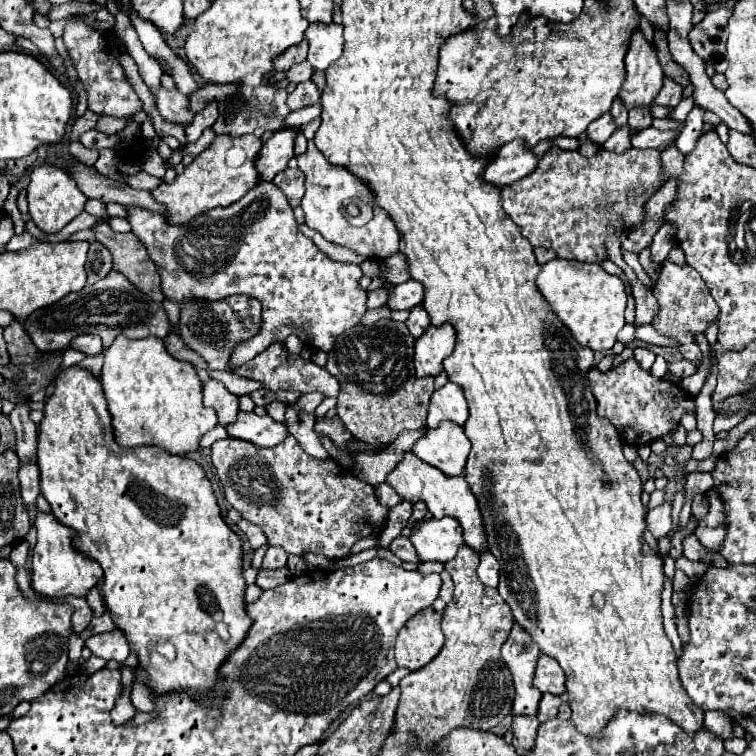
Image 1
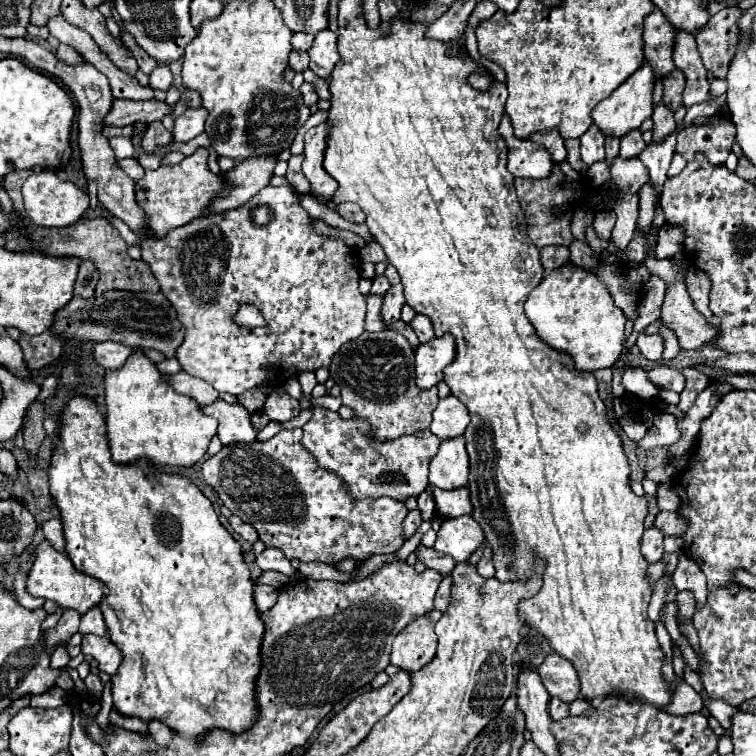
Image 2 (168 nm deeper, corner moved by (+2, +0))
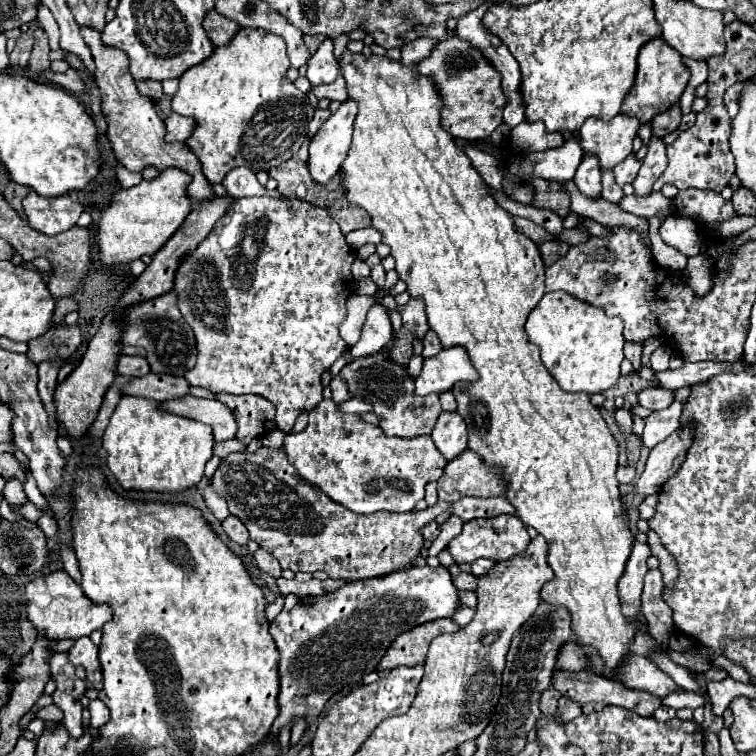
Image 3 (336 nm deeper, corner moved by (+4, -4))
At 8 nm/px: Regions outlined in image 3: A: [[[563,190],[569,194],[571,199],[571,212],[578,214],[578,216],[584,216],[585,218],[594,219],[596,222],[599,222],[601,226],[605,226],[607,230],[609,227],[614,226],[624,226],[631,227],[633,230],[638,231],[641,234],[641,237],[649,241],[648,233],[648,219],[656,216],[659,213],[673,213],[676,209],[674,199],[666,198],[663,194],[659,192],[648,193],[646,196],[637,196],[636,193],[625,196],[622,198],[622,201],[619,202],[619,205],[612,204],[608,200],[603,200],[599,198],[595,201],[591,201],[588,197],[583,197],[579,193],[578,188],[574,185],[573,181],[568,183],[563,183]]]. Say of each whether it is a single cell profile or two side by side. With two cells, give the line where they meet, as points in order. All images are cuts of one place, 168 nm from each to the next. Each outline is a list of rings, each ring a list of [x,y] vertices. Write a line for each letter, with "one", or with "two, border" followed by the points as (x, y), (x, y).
A: two, border (619, 204), (625, 211), (647, 219)

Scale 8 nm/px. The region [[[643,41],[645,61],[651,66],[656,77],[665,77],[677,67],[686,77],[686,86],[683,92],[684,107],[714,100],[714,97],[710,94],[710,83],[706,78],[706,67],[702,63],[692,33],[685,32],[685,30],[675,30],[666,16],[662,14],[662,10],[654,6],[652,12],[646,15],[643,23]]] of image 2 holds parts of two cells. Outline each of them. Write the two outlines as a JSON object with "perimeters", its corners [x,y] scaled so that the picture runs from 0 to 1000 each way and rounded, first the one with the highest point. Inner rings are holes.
{"perimeters":[[[[868,8],[851,30],[853,81],[868,102],[880,102],[896,89],[890,82],[893,38]]],[[[906,40],[893,41],[890,82],[907,102],[907,114],[903,122],[905,142],[944,132],[939,124],[939,110],[934,103],[934,89],[929,83],[915,44],[906,42]]]]}

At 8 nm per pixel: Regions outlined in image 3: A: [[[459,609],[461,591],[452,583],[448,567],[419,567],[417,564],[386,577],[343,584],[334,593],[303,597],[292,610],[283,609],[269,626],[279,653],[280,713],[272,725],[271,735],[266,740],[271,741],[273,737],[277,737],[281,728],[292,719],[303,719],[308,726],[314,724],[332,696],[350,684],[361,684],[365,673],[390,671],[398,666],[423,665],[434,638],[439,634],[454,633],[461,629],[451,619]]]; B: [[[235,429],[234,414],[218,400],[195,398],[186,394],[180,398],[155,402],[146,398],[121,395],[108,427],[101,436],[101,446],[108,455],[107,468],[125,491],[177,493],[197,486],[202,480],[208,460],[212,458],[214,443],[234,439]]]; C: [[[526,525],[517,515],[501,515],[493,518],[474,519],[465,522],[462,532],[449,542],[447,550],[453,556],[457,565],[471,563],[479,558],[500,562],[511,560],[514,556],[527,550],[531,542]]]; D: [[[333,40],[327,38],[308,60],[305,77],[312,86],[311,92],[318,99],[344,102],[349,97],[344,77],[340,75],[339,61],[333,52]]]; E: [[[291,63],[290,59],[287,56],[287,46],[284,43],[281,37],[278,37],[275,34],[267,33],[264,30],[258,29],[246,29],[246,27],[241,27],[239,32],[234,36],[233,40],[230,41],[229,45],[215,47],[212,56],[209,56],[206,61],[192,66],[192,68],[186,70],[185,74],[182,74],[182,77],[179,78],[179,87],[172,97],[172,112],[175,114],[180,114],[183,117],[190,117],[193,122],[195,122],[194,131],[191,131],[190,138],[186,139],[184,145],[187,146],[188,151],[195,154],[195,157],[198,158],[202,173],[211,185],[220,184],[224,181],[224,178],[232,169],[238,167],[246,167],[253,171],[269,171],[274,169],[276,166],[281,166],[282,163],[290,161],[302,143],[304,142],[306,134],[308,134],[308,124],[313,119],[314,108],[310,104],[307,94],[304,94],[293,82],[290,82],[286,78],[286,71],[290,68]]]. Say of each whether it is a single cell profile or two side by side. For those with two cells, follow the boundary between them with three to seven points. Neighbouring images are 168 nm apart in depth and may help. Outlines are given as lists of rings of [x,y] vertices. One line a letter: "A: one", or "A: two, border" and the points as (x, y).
A: two, border (450, 618), (440, 617), (403, 631), (385, 650), (377, 663), (377, 670)
B: two, border (159, 402), (158, 407), (164, 412), (188, 417), (207, 425), (215, 441)
C: one
D: two, border (339, 75), (329, 83), (322, 83), (312, 87)
E: one

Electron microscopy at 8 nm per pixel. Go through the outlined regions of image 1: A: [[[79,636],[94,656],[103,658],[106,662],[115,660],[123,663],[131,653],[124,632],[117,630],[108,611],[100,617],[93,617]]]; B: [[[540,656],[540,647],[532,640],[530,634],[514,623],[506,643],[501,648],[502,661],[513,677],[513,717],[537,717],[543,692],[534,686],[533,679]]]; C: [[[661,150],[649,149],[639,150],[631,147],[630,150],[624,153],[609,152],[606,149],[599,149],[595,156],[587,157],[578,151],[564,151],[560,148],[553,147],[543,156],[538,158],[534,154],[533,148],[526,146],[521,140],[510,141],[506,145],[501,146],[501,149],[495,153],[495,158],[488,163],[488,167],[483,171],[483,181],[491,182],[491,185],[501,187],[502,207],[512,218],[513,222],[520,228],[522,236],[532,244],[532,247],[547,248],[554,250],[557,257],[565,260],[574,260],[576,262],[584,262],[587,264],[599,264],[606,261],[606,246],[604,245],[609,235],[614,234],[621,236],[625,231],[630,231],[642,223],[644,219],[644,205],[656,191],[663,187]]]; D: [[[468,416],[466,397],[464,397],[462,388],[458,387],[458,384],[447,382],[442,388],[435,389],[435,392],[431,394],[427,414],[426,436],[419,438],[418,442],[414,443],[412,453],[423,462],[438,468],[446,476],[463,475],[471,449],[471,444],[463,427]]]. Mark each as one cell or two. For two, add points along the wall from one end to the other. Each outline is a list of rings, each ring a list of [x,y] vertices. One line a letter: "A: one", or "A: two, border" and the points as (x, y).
A: two, border (116, 629), (90, 635), (84, 640)
B: one
C: two, border (539, 158), (533, 171), (501, 187)
D: two, border (462, 426), (454, 421), (445, 420), (436, 427), (427, 429)

